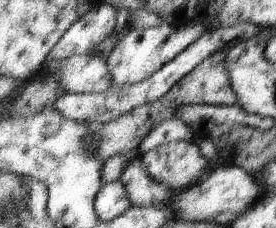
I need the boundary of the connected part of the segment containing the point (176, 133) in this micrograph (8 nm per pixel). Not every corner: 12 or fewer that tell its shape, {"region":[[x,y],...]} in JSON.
{"region":[[182,119],[161,122],[145,136],[138,154],[194,139]]}

